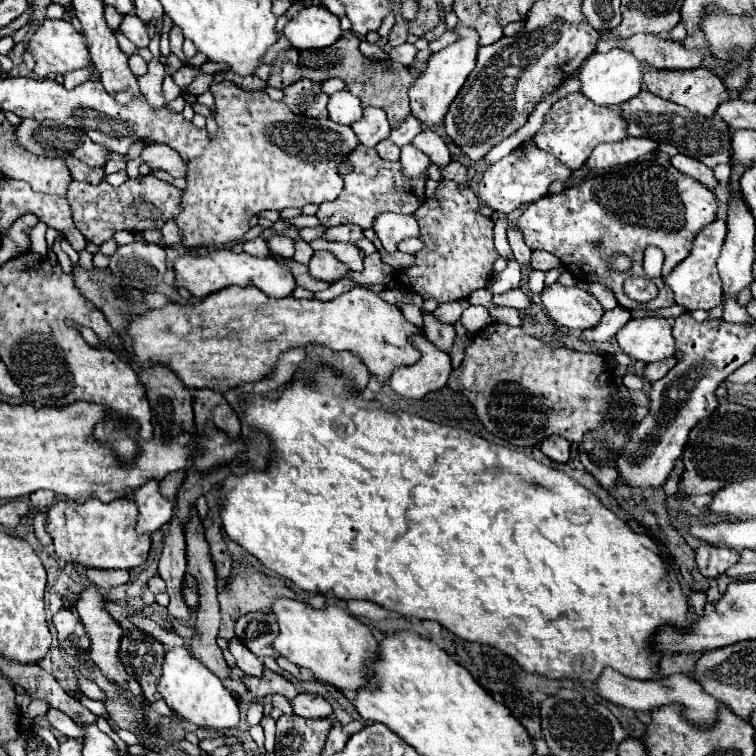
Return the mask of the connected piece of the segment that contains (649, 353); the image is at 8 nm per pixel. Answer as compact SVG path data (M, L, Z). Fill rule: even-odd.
M636 318L630 320L616 334L618 346L632 358L644 362L658 362L672 358L676 352L676 340L672 336L672 324L666 318Z

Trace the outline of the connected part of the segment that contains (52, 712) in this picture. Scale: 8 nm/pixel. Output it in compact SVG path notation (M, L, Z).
M50 708L48 710L48 722L50 722L52 728L56 728L64 736L70 736L70 738L84 737L84 731L80 730L64 712L60 712L56 708Z

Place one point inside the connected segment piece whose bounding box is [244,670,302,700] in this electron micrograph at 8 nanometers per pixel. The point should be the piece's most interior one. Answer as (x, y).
(268, 684)

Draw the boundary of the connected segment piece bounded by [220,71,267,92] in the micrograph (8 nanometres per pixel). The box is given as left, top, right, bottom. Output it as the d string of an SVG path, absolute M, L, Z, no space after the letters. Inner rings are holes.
M226 71L226 73L221 72L220 74L224 79L226 78L226 80L234 82L239 88L242 88L242 90L254 92L257 90L261 91L267 87L267 82L261 80L255 75L242 78L241 76L238 76L230 71Z

